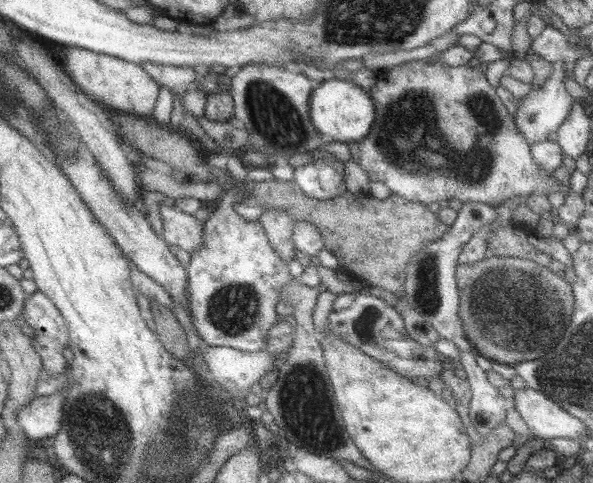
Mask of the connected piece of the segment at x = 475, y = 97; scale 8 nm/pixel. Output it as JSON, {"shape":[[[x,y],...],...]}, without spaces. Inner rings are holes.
{"shape":[[[436,53],[427,59],[408,61],[399,66],[394,66],[390,70],[384,70],[380,76],[384,80],[376,79],[375,85],[370,88],[369,95],[373,98],[375,111],[377,112],[376,120],[374,120],[370,132],[360,141],[347,143],[351,160],[357,162],[370,177],[370,180],[378,180],[383,182],[394,194],[398,194],[411,201],[424,203],[429,205],[432,202],[440,202],[441,200],[449,200],[457,198],[462,203],[470,201],[480,201],[486,204],[496,206],[503,200],[512,198],[516,195],[530,196],[532,193],[544,192],[546,194],[552,192],[563,192],[568,195],[570,191],[570,182],[567,184],[558,184],[553,174],[547,174],[545,170],[538,168],[533,161],[531,153],[531,145],[526,142],[525,136],[519,131],[513,120],[509,110],[504,106],[502,100],[497,95],[497,89],[492,87],[480,68],[470,68],[468,65],[448,66],[442,58],[442,53]]]}

